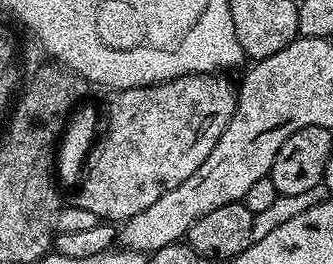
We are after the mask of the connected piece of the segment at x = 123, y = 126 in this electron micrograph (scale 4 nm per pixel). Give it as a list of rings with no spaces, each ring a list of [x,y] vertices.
[[[225,74],[181,75],[169,79],[167,83],[157,83],[151,87],[137,87],[113,92],[110,99],[110,112],[104,115],[104,130],[100,138],[87,153],[81,180],[77,184],[73,206],[96,213],[99,221],[109,221],[115,225],[144,213],[148,205],[156,205],[164,193],[176,189],[216,149],[220,133],[228,129],[228,121],[236,113],[238,93],[235,84],[230,84]]]

